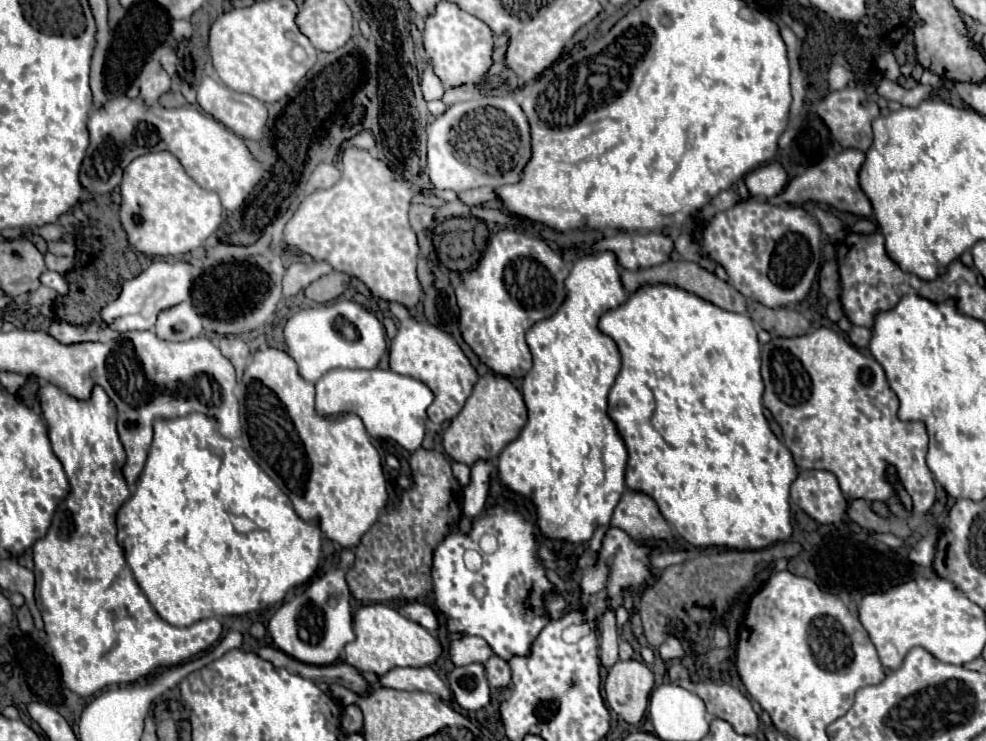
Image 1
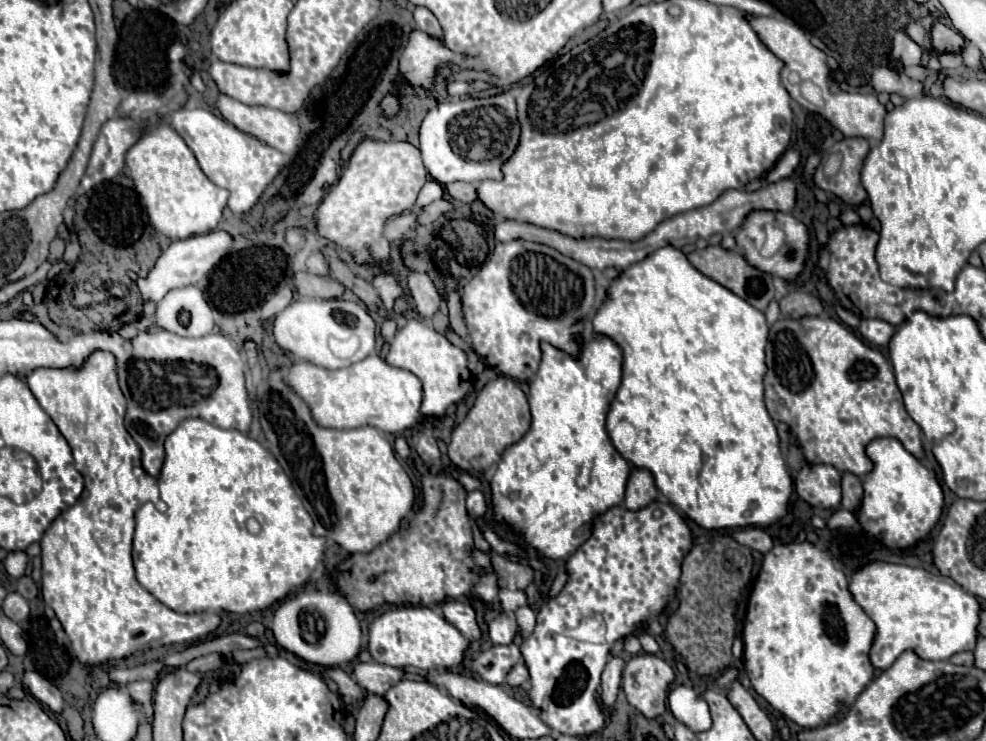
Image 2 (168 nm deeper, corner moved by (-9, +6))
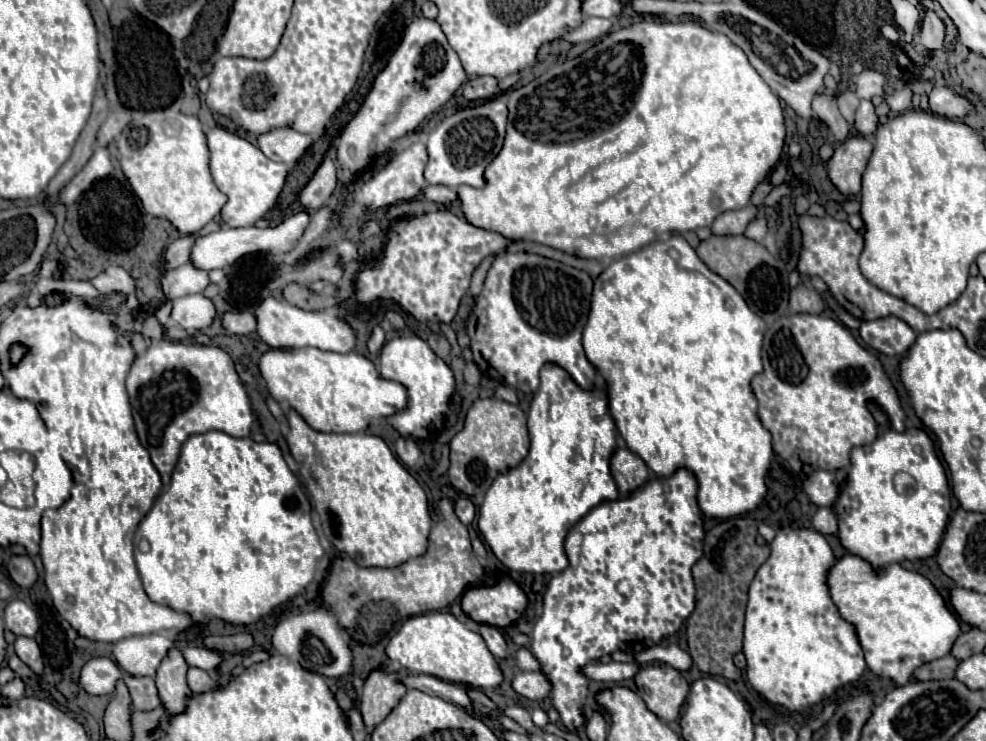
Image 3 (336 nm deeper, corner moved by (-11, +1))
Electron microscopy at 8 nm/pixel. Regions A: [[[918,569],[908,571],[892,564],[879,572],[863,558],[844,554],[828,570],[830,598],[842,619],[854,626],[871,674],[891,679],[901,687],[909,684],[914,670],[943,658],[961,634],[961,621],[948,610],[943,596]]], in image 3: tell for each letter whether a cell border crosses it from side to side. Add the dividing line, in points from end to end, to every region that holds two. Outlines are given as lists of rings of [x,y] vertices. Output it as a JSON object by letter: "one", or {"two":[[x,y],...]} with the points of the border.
{"A":"one"}

